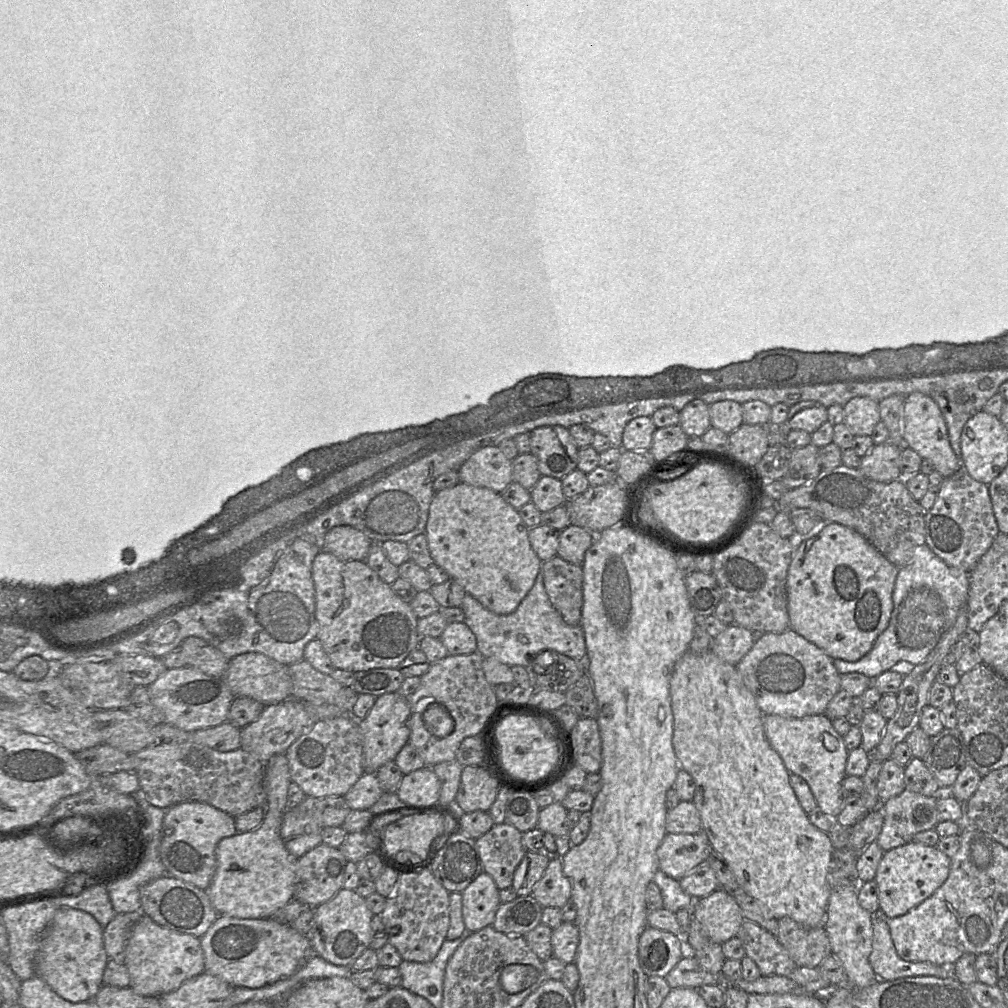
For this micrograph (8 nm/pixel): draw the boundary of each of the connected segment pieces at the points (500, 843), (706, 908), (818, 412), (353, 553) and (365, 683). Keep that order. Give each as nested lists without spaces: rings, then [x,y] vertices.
[[[504,822],[494,824],[489,831],[475,839],[483,871],[493,878],[499,890],[512,886],[514,872],[526,853],[522,834]]]
[[[722,888],[695,899],[691,915],[699,921],[709,940],[717,944],[736,937],[744,921],[735,899]]]
[[[802,401],[790,407],[787,422],[792,430],[801,430],[812,434],[827,419],[827,408],[814,401]]]
[[[342,525],[334,527],[326,534],[323,551],[340,560],[364,561],[372,543],[360,530]]]
[[[374,668],[354,674],[355,681],[350,687],[359,694],[373,696],[397,692],[405,679],[398,668]]]

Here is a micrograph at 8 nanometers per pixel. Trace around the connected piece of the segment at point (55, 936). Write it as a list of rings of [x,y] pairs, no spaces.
[[[60,907],[40,939],[35,973],[63,999],[86,1002],[93,1000],[104,985],[103,974],[108,960],[103,928],[97,920],[84,911]]]

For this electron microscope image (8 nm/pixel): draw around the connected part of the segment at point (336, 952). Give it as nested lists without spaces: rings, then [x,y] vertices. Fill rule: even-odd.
[[[342,887],[333,898],[314,909],[314,925],[307,935],[313,953],[334,965],[350,967],[370,946],[373,915],[365,898]]]

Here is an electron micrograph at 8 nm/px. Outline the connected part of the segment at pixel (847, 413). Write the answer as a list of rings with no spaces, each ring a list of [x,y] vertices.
[[[854,397],[844,406],[843,423],[854,436],[871,435],[881,420],[878,402],[868,397]]]

